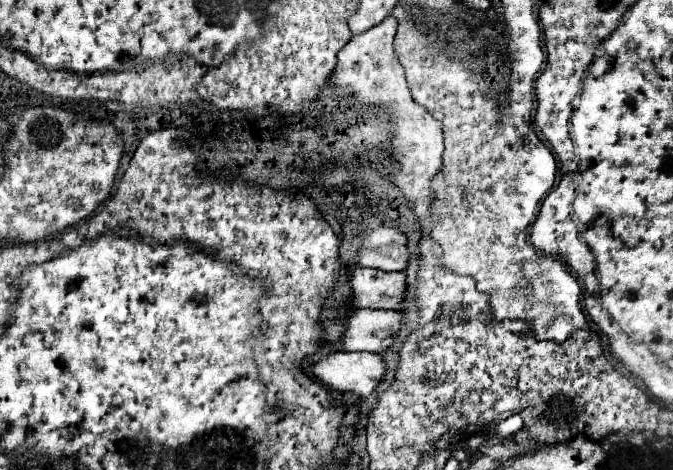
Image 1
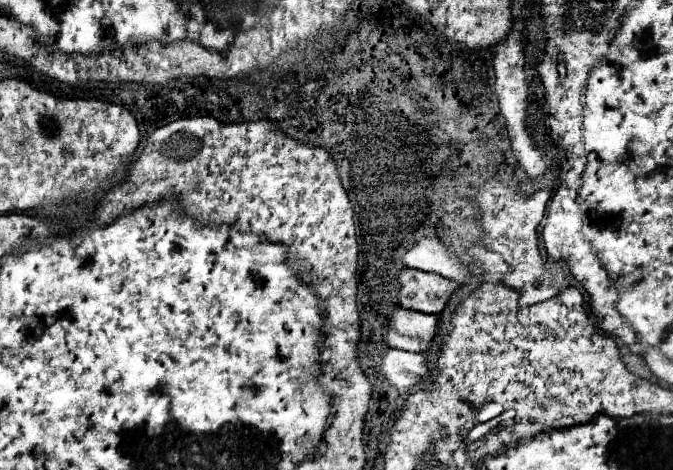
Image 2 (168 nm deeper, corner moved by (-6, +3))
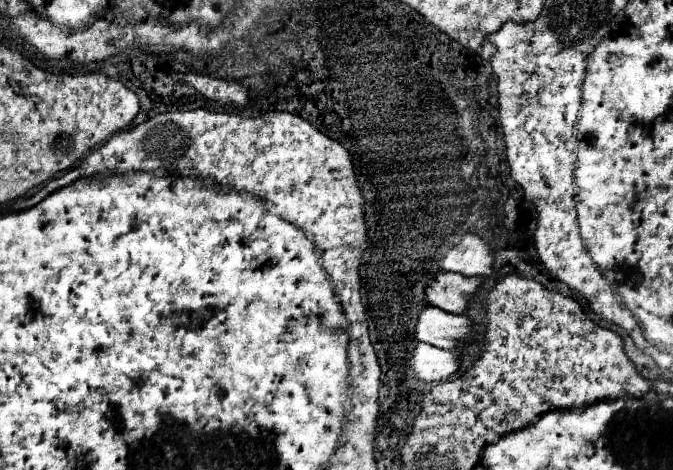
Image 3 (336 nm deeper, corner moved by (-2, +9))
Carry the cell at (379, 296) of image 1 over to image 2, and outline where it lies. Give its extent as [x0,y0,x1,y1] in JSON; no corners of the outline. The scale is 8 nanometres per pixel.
[400,269,462,313]

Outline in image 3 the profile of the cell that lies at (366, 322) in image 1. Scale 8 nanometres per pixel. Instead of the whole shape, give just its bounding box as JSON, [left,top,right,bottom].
[414,307,470,349]

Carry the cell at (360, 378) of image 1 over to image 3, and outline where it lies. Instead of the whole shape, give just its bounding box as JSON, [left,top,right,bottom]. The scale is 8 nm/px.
[410,343,458,383]

